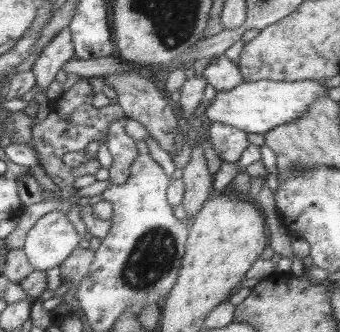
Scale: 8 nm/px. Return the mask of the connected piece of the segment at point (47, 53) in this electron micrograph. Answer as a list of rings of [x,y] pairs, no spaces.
[[[66,28],[52,40],[52,43],[46,46],[36,60],[31,71],[36,77],[35,90],[38,90],[40,94],[46,94],[50,84],[54,82],[58,70],[74,56],[75,49],[71,42],[71,33]]]

